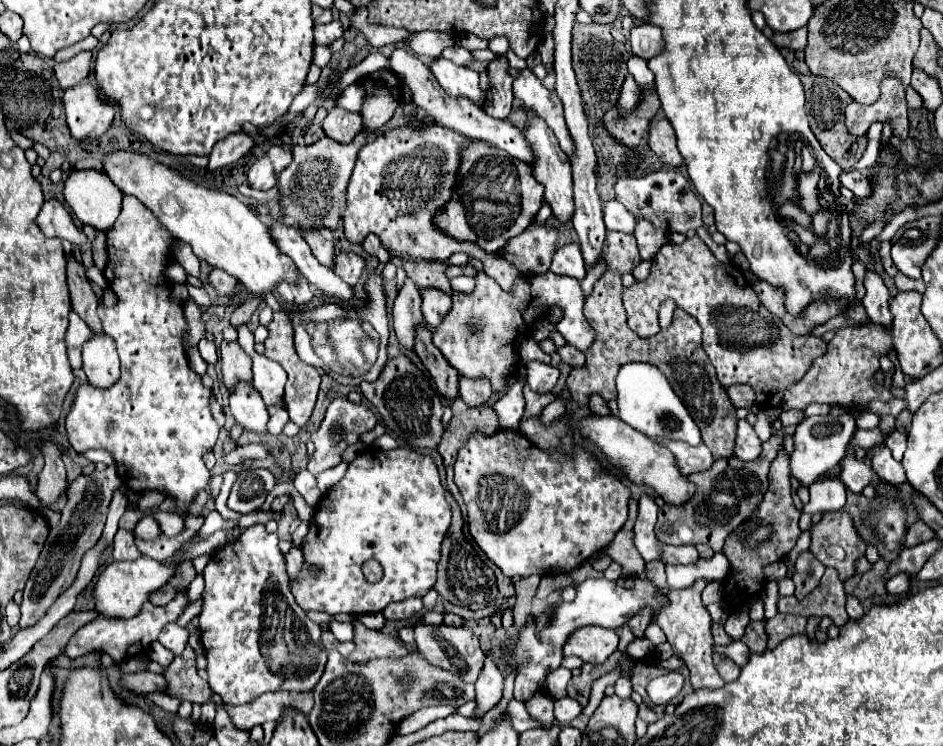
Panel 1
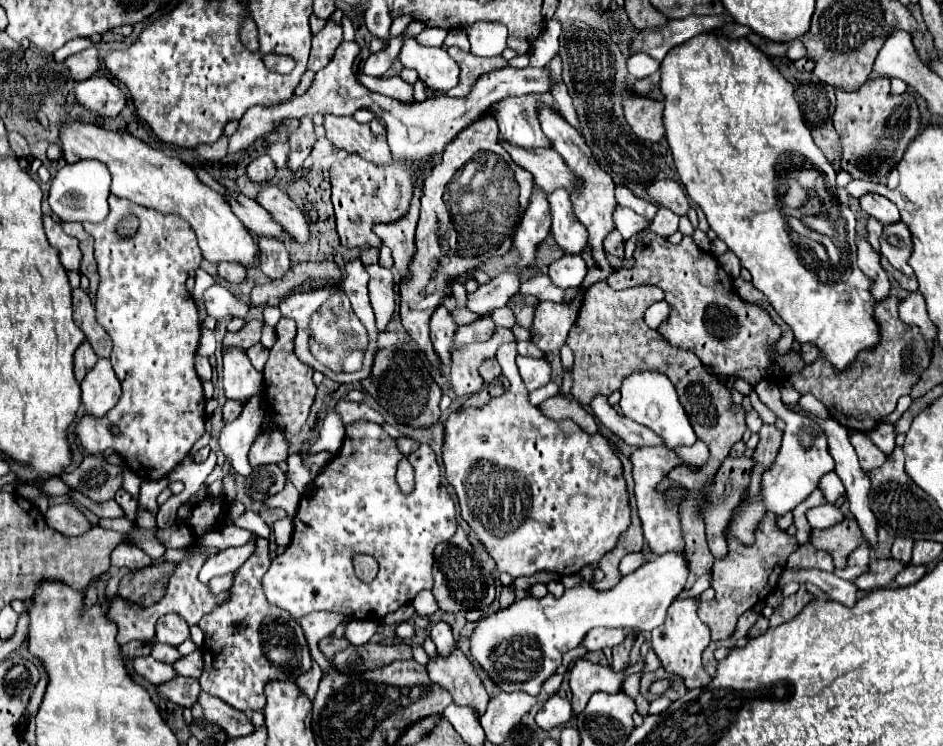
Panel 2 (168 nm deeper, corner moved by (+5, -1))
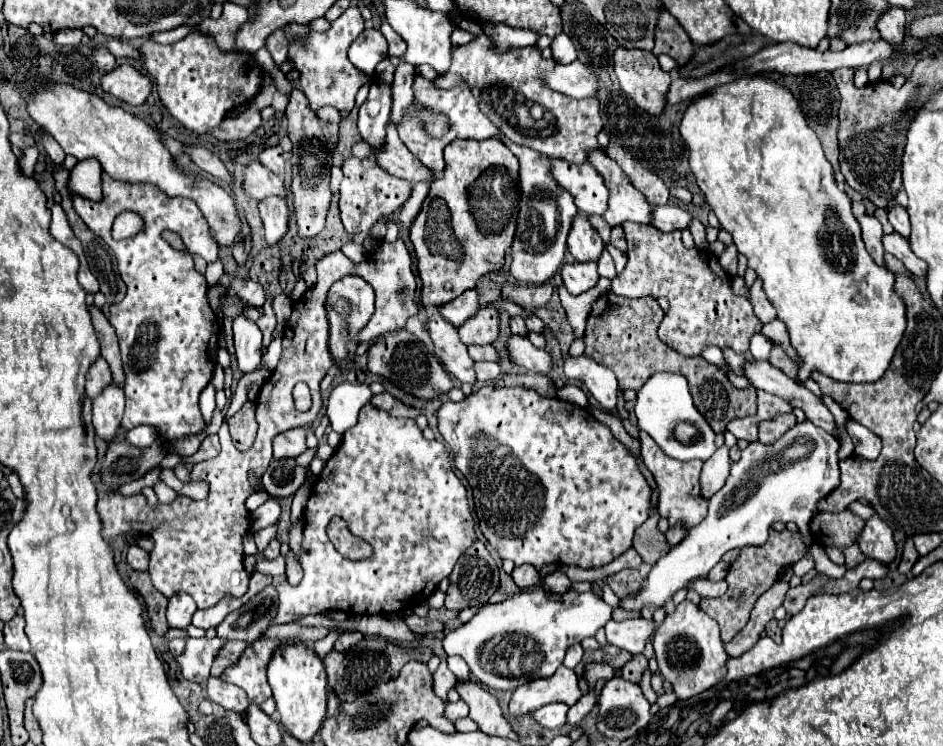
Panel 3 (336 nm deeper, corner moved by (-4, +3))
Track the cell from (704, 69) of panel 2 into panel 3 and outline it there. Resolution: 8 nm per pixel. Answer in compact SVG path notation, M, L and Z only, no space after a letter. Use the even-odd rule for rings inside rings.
M741 76L731 84L723 84L715 90L711 90L709 94L705 94L703 98L699 98L697 102L693 102L683 120L681 120L681 128L679 128L685 144L689 146L691 154L689 154L689 164L691 170L697 178L697 186L703 190L707 204L711 206L711 210L715 212L715 216L721 222L721 228L727 230L733 236L733 244L737 246L739 254L743 254L749 262L749 268L753 268L757 272L757 276L763 280L763 290L767 294L767 300L773 304L773 308L777 310L777 320L781 320L787 326L789 338L791 338L791 346L795 348L797 356L799 356L799 378L801 382L805 382L811 372L819 371L830 378L845 383L873 383L877 382L885 370L891 364L891 358L899 346L899 342L903 340L905 334L905 304L901 302L901 296L895 292L895 274L889 272L887 268L877 266L867 250L865 244L861 240L861 230L859 230L859 222L855 220L853 212L851 212L851 200L847 198L847 194L843 194L837 186L835 186L835 178L833 178L833 168L827 162L823 150L821 150L821 142L817 138L817 134L807 126L797 100L793 98L793 94L779 82L763 78L763 76ZM827 234L849 234L853 240L853 264L847 272L839 272L837 266L833 264L833 260L825 254L823 250L823 238Z

